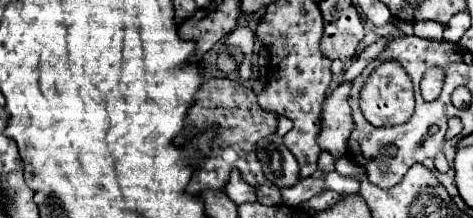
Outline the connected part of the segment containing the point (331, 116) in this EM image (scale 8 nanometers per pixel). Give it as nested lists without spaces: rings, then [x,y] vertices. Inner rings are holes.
[[[351,81],[337,85],[335,91],[325,101],[325,109],[321,111],[321,135],[319,147],[329,151],[333,157],[341,157],[347,147],[347,139],[355,129],[351,107],[349,107],[349,91]]]

